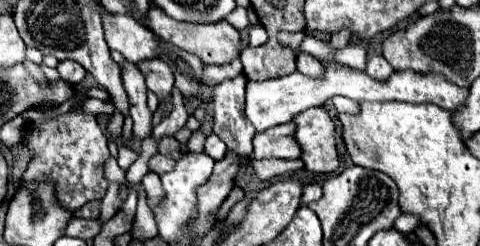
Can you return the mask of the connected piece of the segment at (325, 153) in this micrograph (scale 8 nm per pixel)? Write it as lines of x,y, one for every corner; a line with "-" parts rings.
312,107
294,117
296,141
302,147
302,161
306,169
316,173
332,173
338,167
338,153
334,141
334,123
322,107

